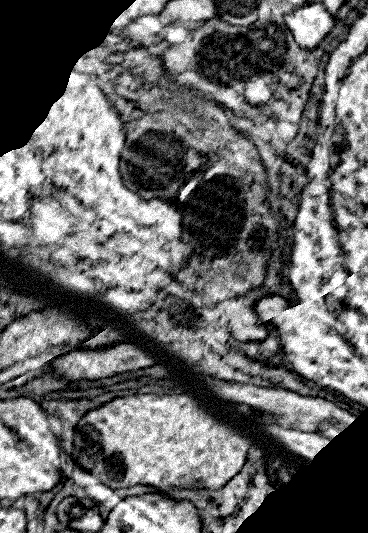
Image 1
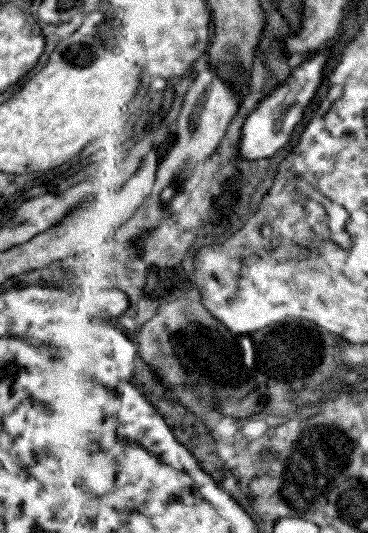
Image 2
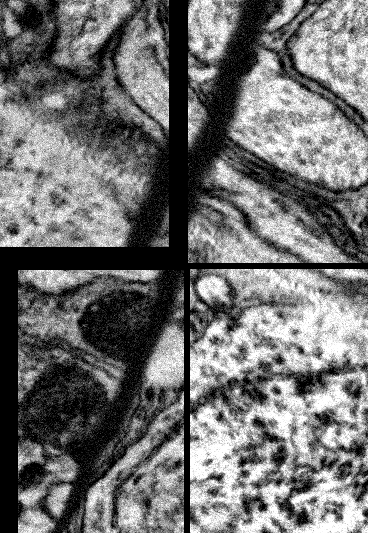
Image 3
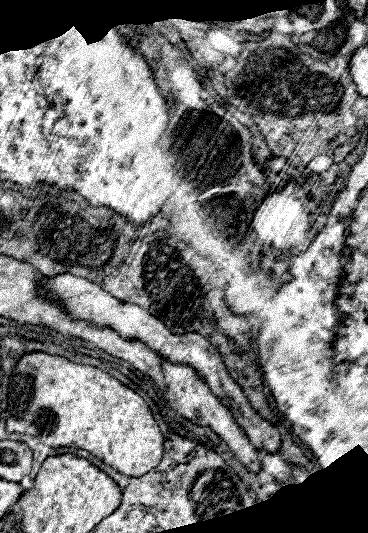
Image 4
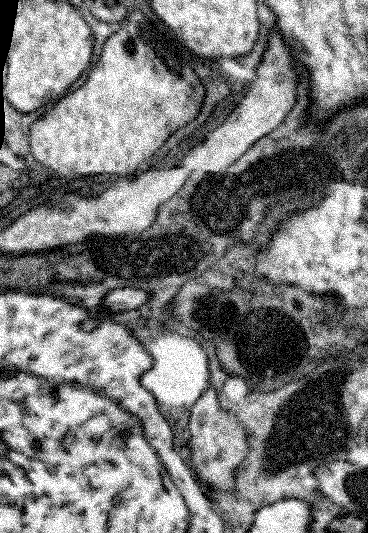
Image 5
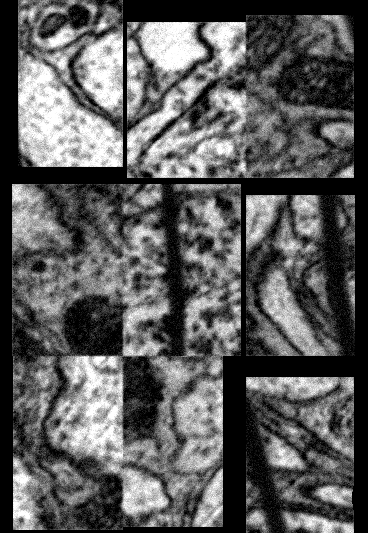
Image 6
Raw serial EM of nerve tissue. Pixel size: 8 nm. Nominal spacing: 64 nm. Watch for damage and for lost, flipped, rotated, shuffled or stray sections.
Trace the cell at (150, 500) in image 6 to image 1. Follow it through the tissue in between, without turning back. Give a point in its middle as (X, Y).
(310, 25)

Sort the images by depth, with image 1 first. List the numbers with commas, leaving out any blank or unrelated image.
1, 2, 4, 3, 5, 6

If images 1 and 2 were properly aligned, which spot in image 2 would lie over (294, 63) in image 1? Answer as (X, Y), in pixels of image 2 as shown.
(267, 501)

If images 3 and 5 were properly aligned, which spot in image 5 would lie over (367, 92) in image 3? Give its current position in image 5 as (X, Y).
(30, 83)

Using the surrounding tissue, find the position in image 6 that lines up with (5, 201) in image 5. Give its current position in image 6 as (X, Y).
(320, 435)

